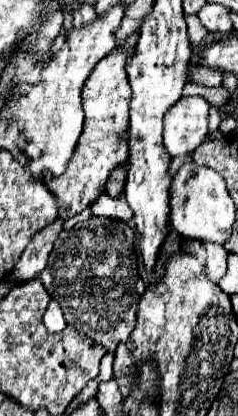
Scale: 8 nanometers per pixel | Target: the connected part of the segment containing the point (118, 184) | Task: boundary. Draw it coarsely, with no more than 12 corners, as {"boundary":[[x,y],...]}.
{"boundary":[[123,166],[113,172],[113,188],[105,194],[117,198],[125,188],[127,172]]}

